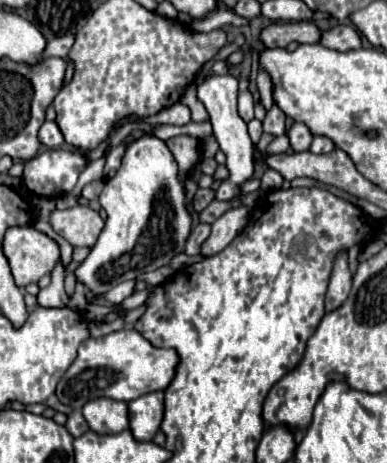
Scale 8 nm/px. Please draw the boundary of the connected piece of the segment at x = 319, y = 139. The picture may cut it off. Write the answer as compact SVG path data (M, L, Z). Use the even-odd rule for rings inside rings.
M315 136L313 142L311 142L311 146L309 146L309 150L315 152L315 154L327 154L327 152L331 152L333 148L335 148L335 144L333 144L333 140L327 138L327 136Z

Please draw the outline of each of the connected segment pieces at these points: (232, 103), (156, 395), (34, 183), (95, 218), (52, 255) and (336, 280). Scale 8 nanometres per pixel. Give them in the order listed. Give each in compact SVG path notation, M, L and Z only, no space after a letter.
M209 76L205 82L201 82L197 86L197 96L203 102L203 106L209 112L209 120L213 124L213 136L219 142L219 148L225 152L227 156L227 170L229 176L221 182L221 186L215 192L217 200L233 200L233 198L241 198L241 184L247 182L253 176L255 170L255 162L253 162L253 142L247 134L247 124L243 122L243 118L237 112L237 78L233 76Z
M149 392L129 402L131 432L139 442L153 440L163 420L163 392Z
M43 150L25 164L23 182L37 196L59 198L73 190L87 164L87 156L77 150Z
M89 206L53 210L49 214L49 224L71 246L93 246L105 226L99 212L91 210Z
M31 226L7 230L3 248L11 264L15 284L21 288L31 282L39 282L45 274L51 274L55 264L61 260L59 244Z
M339 254L339 258L335 260L335 266L333 266L333 272L331 272L329 290L327 290L327 298L325 298L325 310L327 312L337 310L347 300L349 290L351 290L351 272L347 266L347 254Z

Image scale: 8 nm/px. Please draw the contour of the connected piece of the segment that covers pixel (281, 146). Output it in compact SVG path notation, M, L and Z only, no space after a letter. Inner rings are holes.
M283 134L283 136L277 136L269 142L267 146L267 152L269 154L283 154L283 152L289 152L289 138Z

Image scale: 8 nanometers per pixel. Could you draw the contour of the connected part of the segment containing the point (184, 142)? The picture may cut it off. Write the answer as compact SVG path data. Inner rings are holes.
M183 134L183 136L169 138L165 144L171 150L171 154L179 166L179 180L185 180L189 176L189 172L195 168L195 164L199 162L201 140Z

